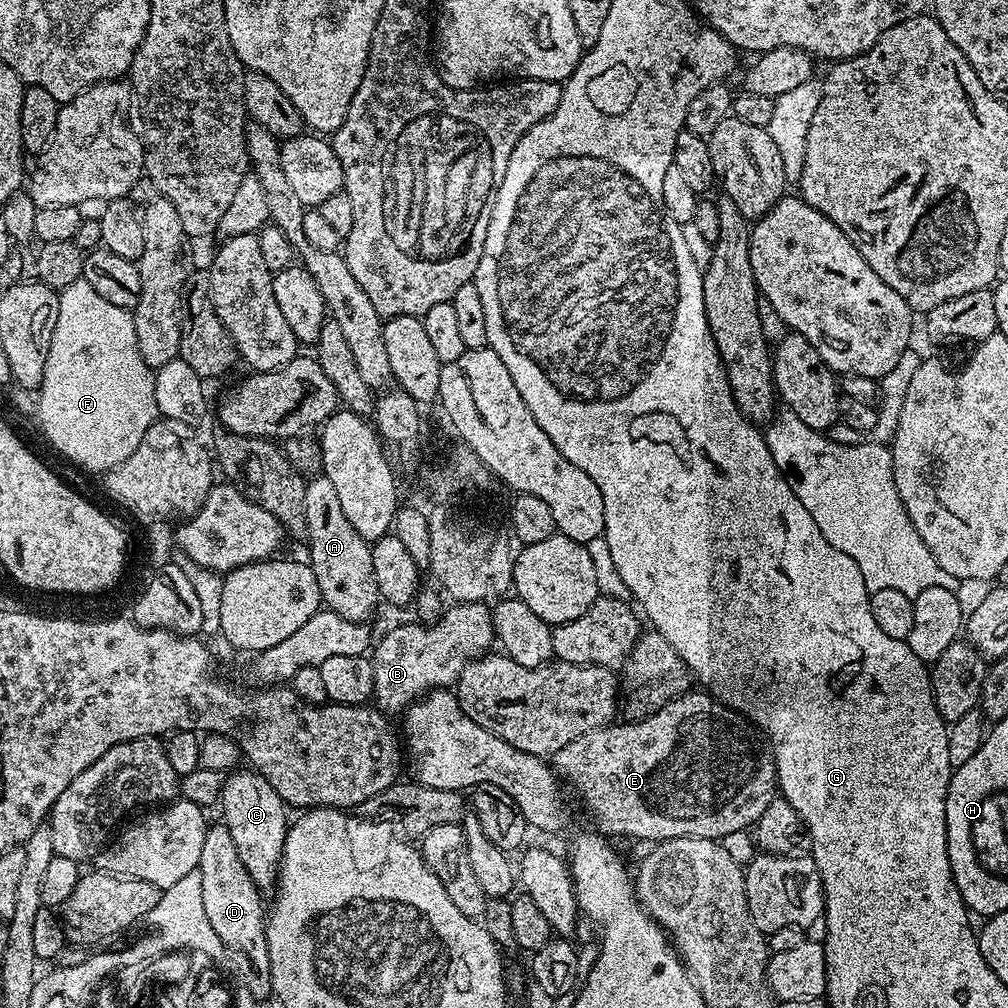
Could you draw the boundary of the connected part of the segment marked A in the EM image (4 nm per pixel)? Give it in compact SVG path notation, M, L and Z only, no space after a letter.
M316 474L313 480L309 479L304 485L304 497L308 527L306 560L318 578L323 607L355 624L371 621L371 616L376 612L376 603L382 600L378 578L374 578L372 544L364 540L354 526L350 526L330 478Z

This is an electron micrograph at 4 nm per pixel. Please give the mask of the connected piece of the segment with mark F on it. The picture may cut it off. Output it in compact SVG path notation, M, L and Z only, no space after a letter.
M80 279L70 286L66 286L59 292L60 301L58 302L58 318L54 326L54 334L50 342L50 350L46 358L46 370L42 374L42 382L38 389L38 402L35 415L40 418L40 428L44 431L44 436L65 456L68 460L73 460L76 464L81 464L84 468L89 468L92 472L103 473L105 469L115 468L116 465L133 454L135 448L142 440L142 436L146 434L146 430L150 429L152 423L158 419L157 408L155 404L154 388L155 378L153 369L142 358L142 354L138 354L138 346L134 338L134 318L129 309L122 306L114 306L110 302L106 302L106 298L102 298L94 291L94 286L90 286L85 280Z

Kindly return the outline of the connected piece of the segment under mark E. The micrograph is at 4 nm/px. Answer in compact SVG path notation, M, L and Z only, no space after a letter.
M689 690L683 692L678 698L666 702L662 710L650 714L641 720L631 722L613 722L605 728L590 730L582 734L582 738L574 738L570 746L562 746L552 757L550 763L559 779L565 785L580 791L580 796L584 799L586 807L592 811L592 820L597 829L609 838L616 836L629 836L632 840L648 840L647 842L659 842L670 838L682 838L683 836L693 836L694 838L710 838L711 840L723 841L724 836L732 836L735 832L744 832L751 829L770 806L772 800L777 799L778 789L776 786L776 763L772 757L772 746L767 743L756 725L750 723L740 712L735 712L733 708L728 708L713 696L708 695L703 690Z

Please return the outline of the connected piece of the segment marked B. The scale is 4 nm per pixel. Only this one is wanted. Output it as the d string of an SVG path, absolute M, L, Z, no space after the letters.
M453 603L445 607L440 619L433 624L400 624L392 628L384 637L375 641L370 652L374 684L372 697L375 707L385 714L403 713L425 694L435 690L444 690L455 685L460 671L472 660L478 660L493 647L496 630L492 625L492 608L487 603Z

